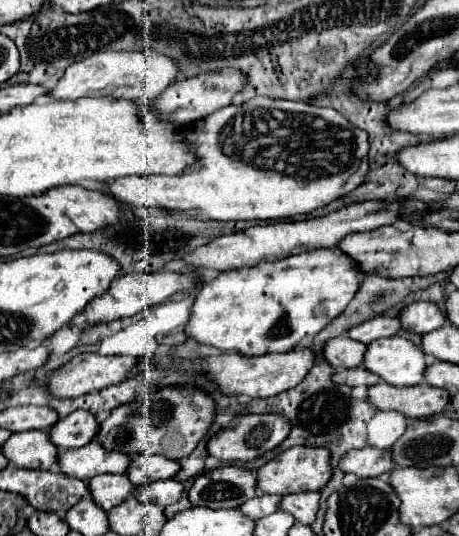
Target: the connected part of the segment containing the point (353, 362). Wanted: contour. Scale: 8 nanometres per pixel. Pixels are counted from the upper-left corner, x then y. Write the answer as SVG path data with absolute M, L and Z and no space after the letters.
M337 336L323 344L323 358L335 371L361 366L363 354L365 354L365 344L349 340L347 336Z

